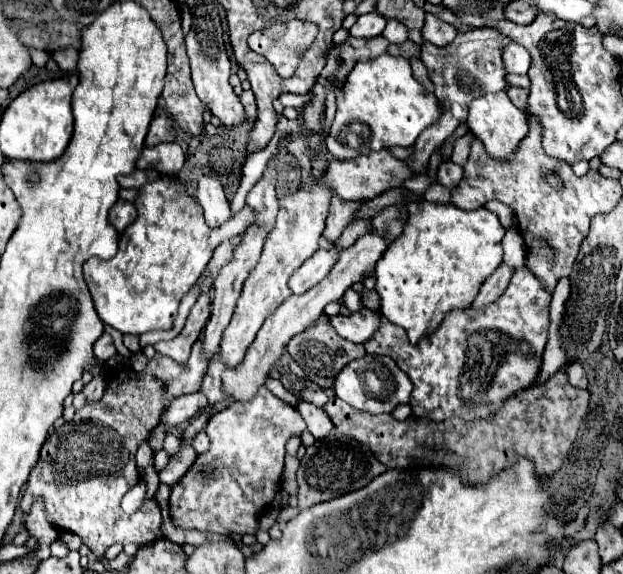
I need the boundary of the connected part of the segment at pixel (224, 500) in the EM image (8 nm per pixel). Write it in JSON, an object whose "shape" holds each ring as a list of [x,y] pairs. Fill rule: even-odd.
{"shape":[[[264,385],[250,401],[244,401],[244,403],[234,401],[230,407],[214,413],[204,429],[206,435],[210,437],[210,449],[198,455],[192,469],[180,479],[180,483],[172,487],[170,515],[174,525],[182,529],[212,531],[222,535],[226,535],[228,531],[236,531],[240,535],[244,533],[254,535],[258,529],[258,511],[264,505],[268,505],[280,489],[280,477],[282,477],[284,455],[286,455],[284,447],[292,435],[298,435],[304,429],[306,429],[306,423],[298,415],[298,411],[286,401],[272,395]]]}

